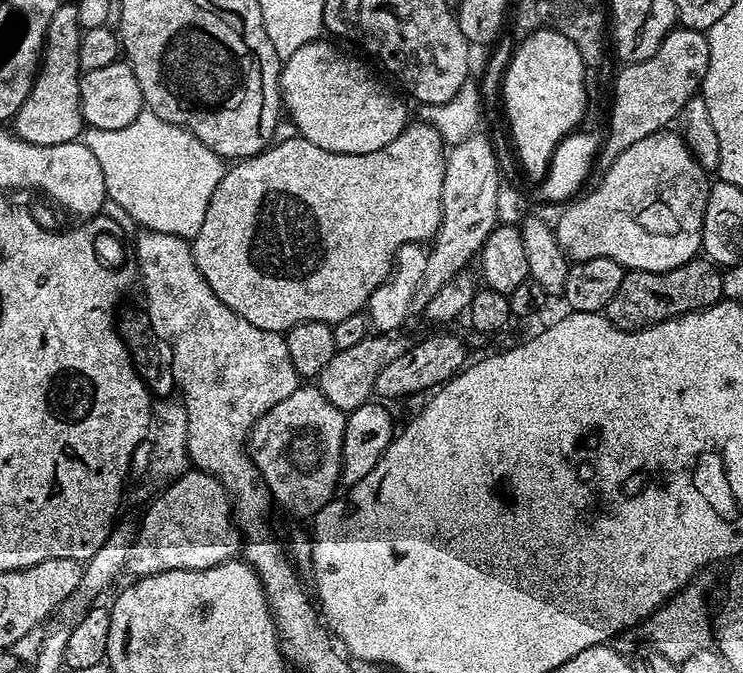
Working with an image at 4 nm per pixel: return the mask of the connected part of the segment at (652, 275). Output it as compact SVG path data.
M695 258L665 272L625 271L622 286L618 286L618 294L610 298L606 315L608 321L623 332L637 332L639 328L649 328L652 324L660 324L675 316L685 316L688 312L699 312L701 308L709 308L717 304L724 296L724 278L721 269L707 258Z

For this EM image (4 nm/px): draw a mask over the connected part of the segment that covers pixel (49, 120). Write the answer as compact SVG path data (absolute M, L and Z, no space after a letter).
M65 2L50 18L50 26L44 39L44 54L36 80L32 83L26 102L14 117L14 131L26 142L34 146L58 146L62 142L80 140L86 127L82 114L80 97L79 46L82 29L78 22L78 6L75 2Z

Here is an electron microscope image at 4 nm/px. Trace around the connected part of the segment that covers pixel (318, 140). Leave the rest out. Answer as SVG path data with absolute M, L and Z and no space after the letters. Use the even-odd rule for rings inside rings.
M327 39L311 40L306 46L302 46L302 50L296 50L294 54L288 56L282 64L280 70L280 98L282 108L285 113L292 115L292 120L296 123L295 131L303 136L305 140L314 142L314 146L322 146L322 150L330 150L338 154L370 154L374 150L382 150L382 146L386 146L390 142L394 142L394 138L398 138L398 134L402 134L402 130L407 128L410 123L408 117L408 108L391 92L390 89L384 88L384 84L380 80L372 77L372 72L364 64L359 64L356 60L351 60L344 52L339 52L332 44L327 44Z

